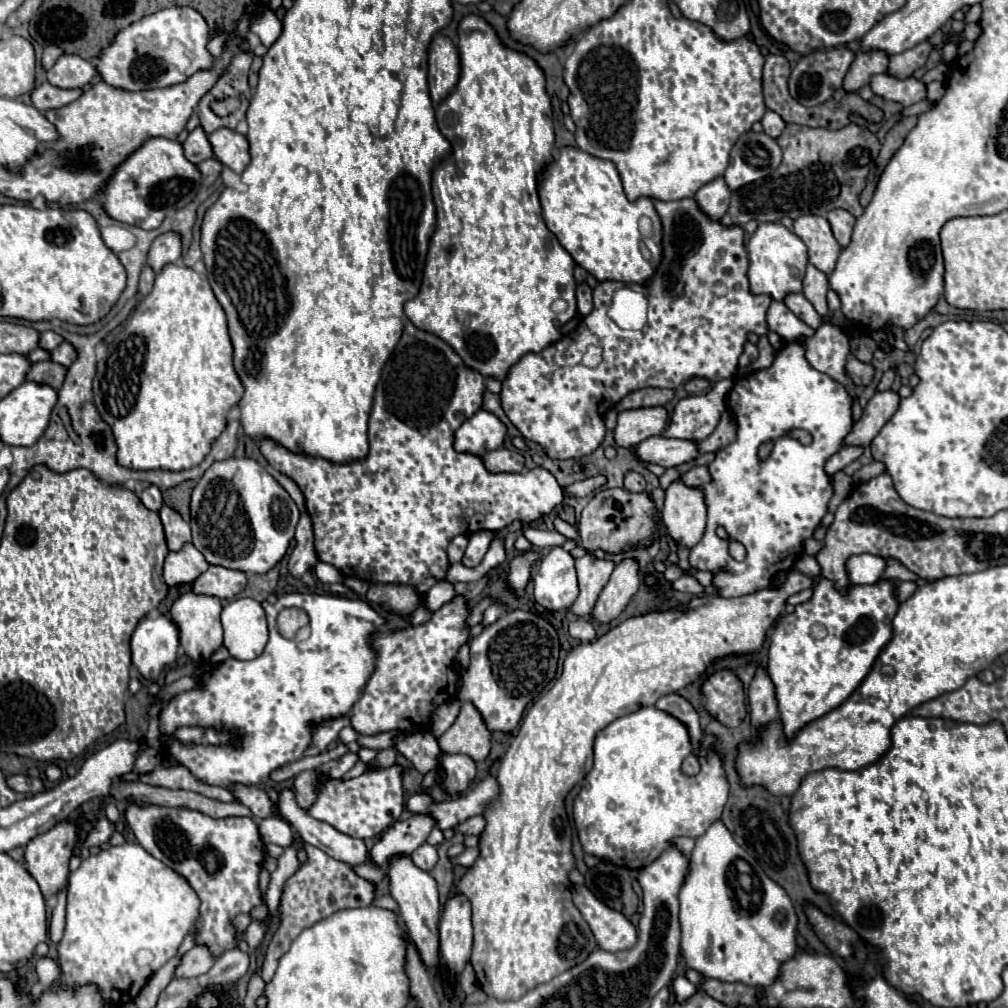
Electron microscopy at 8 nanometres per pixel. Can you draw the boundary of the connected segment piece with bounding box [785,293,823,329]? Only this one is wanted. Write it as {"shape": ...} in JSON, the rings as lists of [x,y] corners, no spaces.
{"shape":[[[791,293],[791,295],[787,295],[785,297],[785,305],[801,319],[801,321],[805,321],[809,327],[813,327],[813,329],[817,329],[821,323],[823,323],[823,319],[821,319],[821,315],[817,315],[817,311],[813,311],[813,305],[801,295],[801,293]]]}

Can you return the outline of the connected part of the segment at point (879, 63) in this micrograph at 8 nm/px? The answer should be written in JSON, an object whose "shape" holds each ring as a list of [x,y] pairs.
{"shape":[[[883,51],[857,53],[843,79],[843,89],[847,93],[859,93],[861,87],[869,85],[873,73],[885,73],[887,61],[889,61],[889,57]]]}

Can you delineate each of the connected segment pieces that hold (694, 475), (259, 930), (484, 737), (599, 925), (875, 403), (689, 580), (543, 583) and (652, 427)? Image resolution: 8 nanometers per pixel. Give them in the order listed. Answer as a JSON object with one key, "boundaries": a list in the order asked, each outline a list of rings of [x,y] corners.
{"boundaries":[[[[693,467],[685,475],[681,475],[681,481],[687,487],[697,487],[699,483],[705,485],[709,481],[709,471],[707,471],[707,467]]],[[[253,921],[253,923],[243,931],[243,933],[237,935],[237,941],[243,941],[243,939],[245,939],[247,945],[249,945],[251,949],[255,949],[255,947],[261,945],[263,935],[265,935],[265,925],[259,923],[259,921]]],[[[463,703],[455,723],[437,739],[447,755],[469,755],[475,763],[483,761],[491,749],[491,733],[485,727],[479,711],[471,703]]],[[[585,885],[573,887],[573,903],[589,923],[601,949],[615,953],[635,947],[637,929],[631,925],[631,921],[619,911],[613,911],[597,901]]],[[[897,391],[875,393],[867,403],[863,417],[853,425],[851,433],[845,437],[845,445],[869,445],[881,427],[895,415],[901,397]]],[[[679,577],[677,581],[671,583],[671,589],[681,591],[681,593],[693,593],[693,595],[701,595],[703,593],[703,585],[699,585],[693,577]]],[[[553,547],[533,575],[535,601],[549,611],[565,611],[577,599],[575,559],[563,547]]],[[[643,407],[621,411],[617,417],[617,427],[613,431],[617,447],[633,447],[647,437],[661,435],[667,423],[667,411],[663,407]]]]}

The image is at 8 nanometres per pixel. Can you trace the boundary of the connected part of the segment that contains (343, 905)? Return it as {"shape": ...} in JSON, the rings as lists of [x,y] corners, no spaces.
{"shape":[[[305,845],[307,851],[307,861],[299,865],[299,869],[285,881],[281,901],[279,901],[279,927],[273,933],[267,953],[265,953],[265,963],[261,969],[261,979],[269,983],[277,971],[277,963],[285,951],[289,951],[293,939],[305,929],[311,927],[313,923],[319,923],[321,919],[327,919],[333,915],[333,911],[347,909],[347,907],[367,907],[373,903],[375,897],[375,883],[359,877],[355,873],[355,867],[349,863],[341,863],[329,855],[325,855],[321,849],[313,845]]]}

